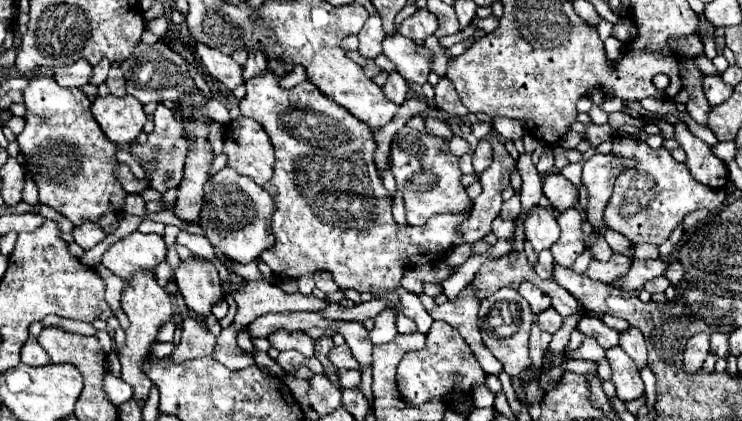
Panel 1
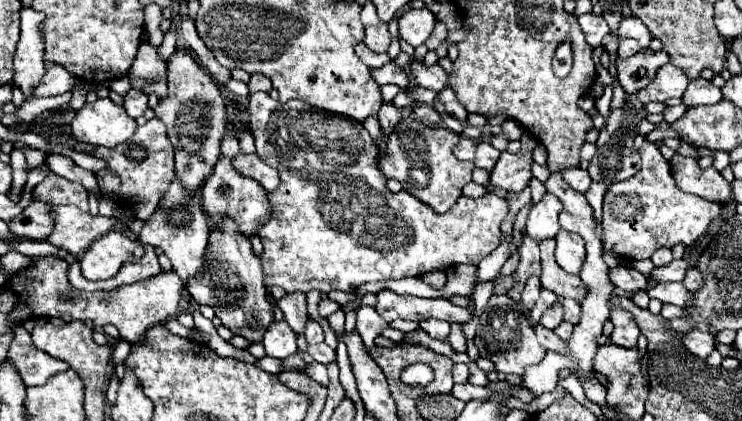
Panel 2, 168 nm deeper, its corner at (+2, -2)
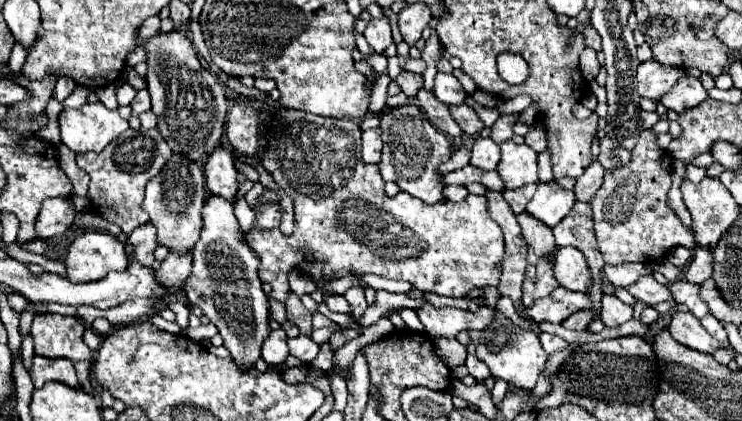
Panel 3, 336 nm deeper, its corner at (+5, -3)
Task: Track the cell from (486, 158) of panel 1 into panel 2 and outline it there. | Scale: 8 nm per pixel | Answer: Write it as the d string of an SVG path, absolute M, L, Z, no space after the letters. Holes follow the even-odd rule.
M478 142L474 166L482 168L482 170L492 170L496 160L498 160L498 156L500 156L500 152L490 142Z

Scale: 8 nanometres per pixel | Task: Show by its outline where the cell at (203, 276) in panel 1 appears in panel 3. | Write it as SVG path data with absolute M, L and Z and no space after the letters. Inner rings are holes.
M173 153L171 159L165 163L163 171L159 171L159 175L147 183L143 207L149 213L151 223L157 227L159 243L165 245L169 251L183 255L199 239L199 231L203 225L201 219L203 203L205 203L205 177L201 165L191 159L185 159L185 155Z

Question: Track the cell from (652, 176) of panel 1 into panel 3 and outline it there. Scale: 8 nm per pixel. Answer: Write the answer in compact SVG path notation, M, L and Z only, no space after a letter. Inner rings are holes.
M651 129L641 131L637 145L631 151L629 165L607 171L601 189L591 199L597 245L609 265L655 263L667 257L673 247L691 249L695 243L693 231L685 229L667 205L673 159L655 143L655 139L657 135Z

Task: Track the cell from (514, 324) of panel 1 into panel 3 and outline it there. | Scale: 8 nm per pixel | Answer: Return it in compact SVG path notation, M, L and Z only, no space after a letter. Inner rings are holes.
M495 313L495 323L489 329L485 329L479 339L477 357L487 363L487 367L491 369L491 375L495 375L497 379L505 379L523 389L533 389L549 355L543 351L539 337L533 331L515 327L507 317L503 317L501 313Z

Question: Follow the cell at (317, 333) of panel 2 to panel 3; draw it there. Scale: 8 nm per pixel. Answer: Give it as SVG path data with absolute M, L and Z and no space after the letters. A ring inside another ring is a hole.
M291 293L291 295L287 297L285 307L287 307L287 319L289 319L291 323L299 325L299 329L301 329L303 335L311 335L311 313L303 307L301 299L299 299L295 293Z

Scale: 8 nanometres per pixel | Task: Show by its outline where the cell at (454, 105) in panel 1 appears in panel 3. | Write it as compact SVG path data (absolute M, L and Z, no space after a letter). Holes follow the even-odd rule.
M463 105L463 107L451 107L451 115L453 119L459 123L459 127L469 133L469 135L477 135L485 125L483 121L477 117L477 113L469 107L469 105Z

